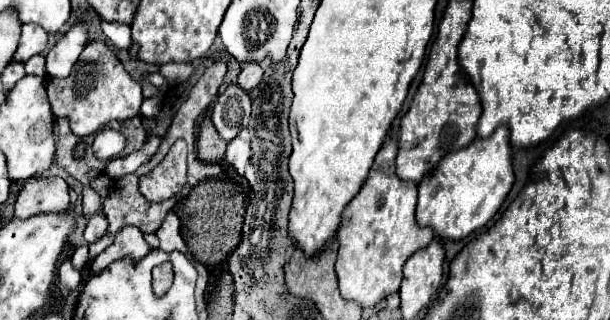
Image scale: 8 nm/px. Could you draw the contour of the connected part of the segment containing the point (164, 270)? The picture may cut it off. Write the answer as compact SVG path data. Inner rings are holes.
M170 262L156 266L152 271L152 287L157 296L167 292L173 283L173 269Z

